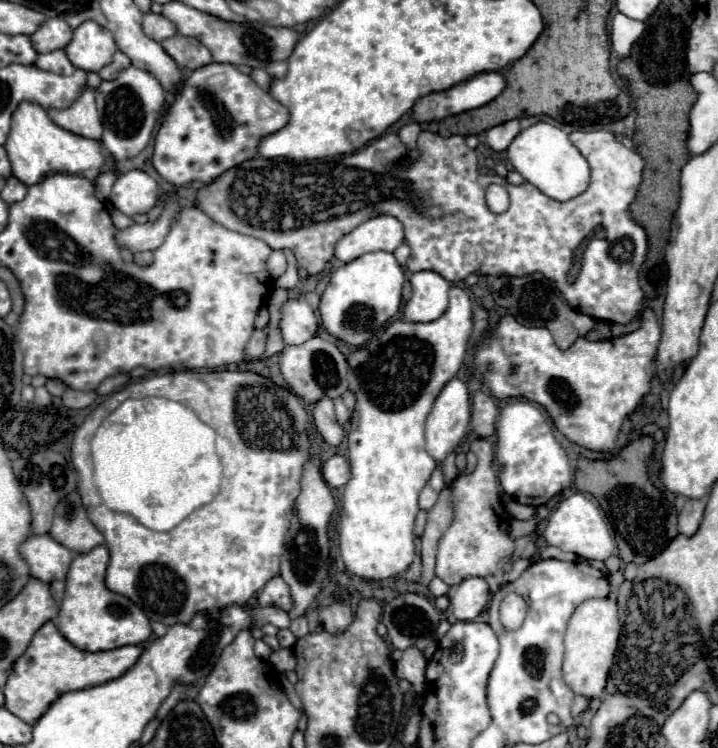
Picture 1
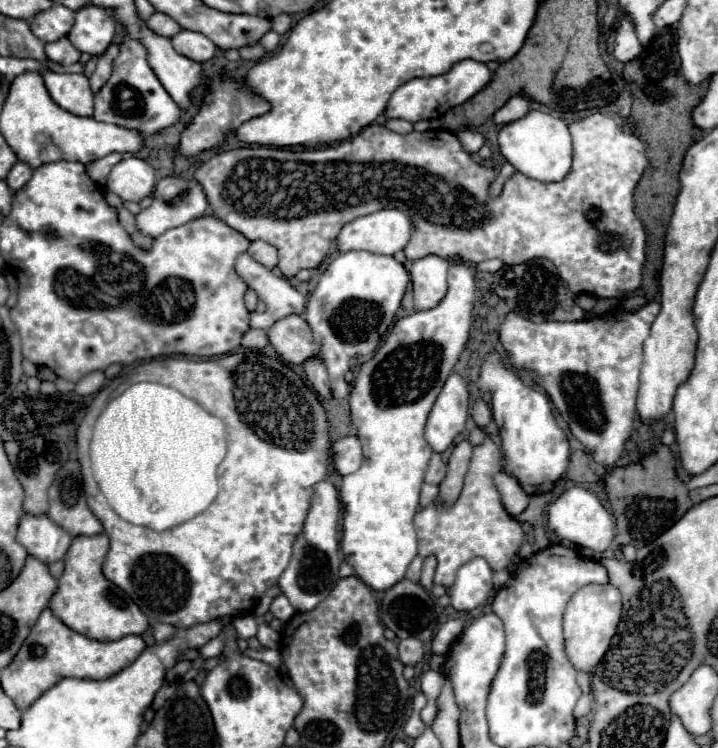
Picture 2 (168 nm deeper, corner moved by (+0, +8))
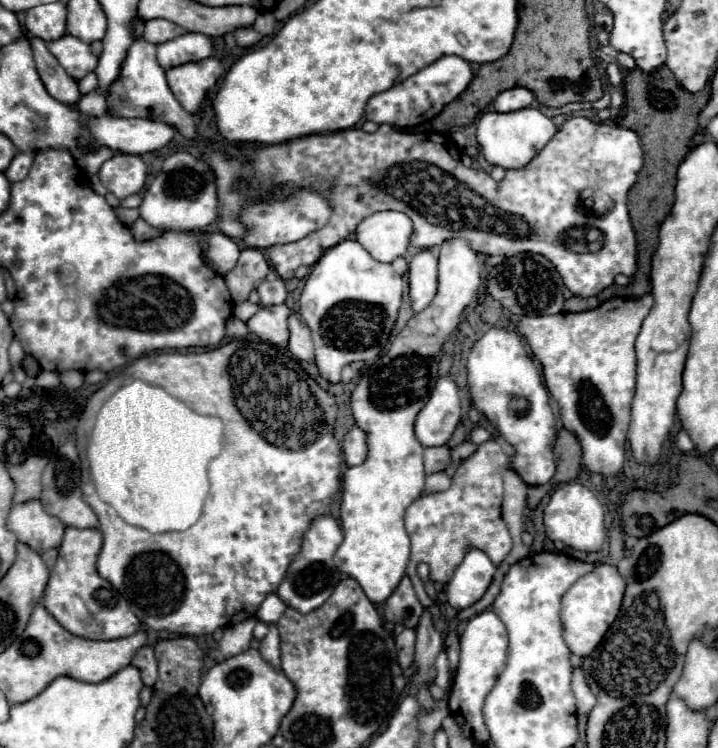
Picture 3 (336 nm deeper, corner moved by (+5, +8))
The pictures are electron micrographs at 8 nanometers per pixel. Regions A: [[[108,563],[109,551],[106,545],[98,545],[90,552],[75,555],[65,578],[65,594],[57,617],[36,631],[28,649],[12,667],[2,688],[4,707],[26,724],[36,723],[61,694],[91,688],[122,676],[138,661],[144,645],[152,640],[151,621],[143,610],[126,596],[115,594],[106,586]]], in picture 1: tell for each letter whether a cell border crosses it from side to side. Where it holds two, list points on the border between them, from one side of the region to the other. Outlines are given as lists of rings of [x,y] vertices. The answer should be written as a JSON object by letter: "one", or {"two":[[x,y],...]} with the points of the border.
{"A":{"two":[[54,621],[56,628],[67,639],[88,651],[112,649],[127,644],[143,645]]}}

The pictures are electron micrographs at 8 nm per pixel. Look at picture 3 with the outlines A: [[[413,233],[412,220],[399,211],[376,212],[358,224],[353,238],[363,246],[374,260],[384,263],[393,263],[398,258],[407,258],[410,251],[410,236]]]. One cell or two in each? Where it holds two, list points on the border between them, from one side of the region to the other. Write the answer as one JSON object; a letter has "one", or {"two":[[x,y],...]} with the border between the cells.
{"A":"one"}

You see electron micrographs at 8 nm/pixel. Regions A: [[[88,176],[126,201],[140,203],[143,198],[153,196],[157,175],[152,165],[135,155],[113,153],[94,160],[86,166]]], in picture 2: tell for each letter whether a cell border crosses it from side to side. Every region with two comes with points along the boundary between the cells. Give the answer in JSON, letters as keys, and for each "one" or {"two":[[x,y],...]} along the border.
{"A":{"two":[[126,156],[111,168],[107,175],[106,187]]}}

